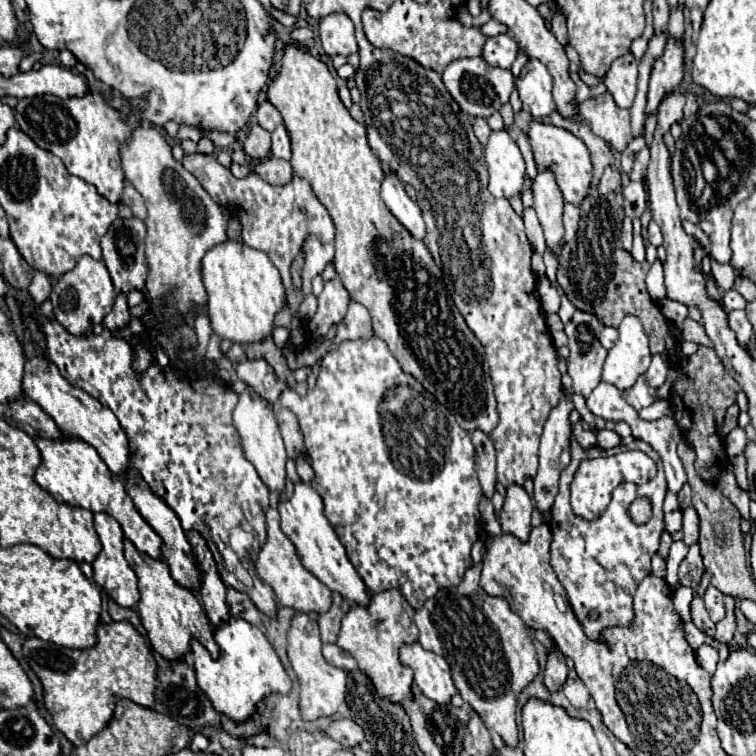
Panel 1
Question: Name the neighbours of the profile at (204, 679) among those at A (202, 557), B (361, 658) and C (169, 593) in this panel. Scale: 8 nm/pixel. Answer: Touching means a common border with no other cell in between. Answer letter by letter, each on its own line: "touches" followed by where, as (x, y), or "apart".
A: touches (223, 622)
B: apart
C: touches (205, 647)

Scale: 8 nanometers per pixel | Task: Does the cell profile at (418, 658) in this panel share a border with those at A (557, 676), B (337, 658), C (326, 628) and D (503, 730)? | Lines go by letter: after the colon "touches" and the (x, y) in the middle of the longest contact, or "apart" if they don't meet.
A: apart
B: apart
C: apart
D: touches (445, 660)

